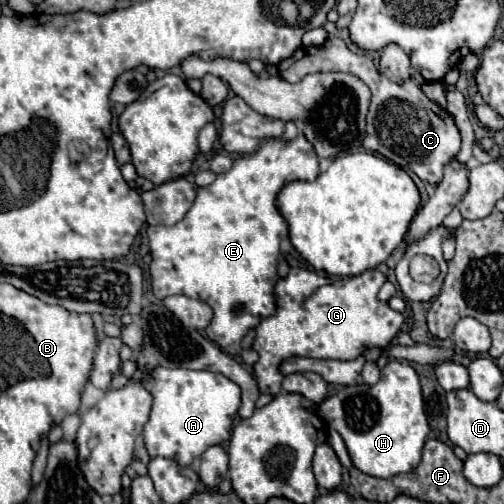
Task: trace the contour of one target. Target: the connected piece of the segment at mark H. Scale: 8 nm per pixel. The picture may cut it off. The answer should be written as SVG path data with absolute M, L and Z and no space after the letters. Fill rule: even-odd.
M389 360L375 386L345 386L339 394L329 396L317 412L341 434L357 470L375 478L391 478L419 466L429 422L423 408L419 376L409 362Z

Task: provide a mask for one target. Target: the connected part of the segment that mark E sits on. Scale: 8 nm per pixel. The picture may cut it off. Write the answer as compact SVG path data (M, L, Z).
M297 136L295 140L267 140L255 154L241 156L233 162L229 172L217 174L217 180L209 186L197 190L197 198L185 218L169 228L149 226L149 250L151 250L151 288L153 294L163 300L173 294L183 294L195 300L201 300L211 306L213 320L207 326L205 334L211 342L215 342L229 356L241 354L243 336L255 328L261 318L275 314L275 282L277 276L277 256L279 244L287 238L289 228L285 218L277 208L277 194L289 182L303 180L311 182L319 174L317 154L313 146L305 140L305 136Z

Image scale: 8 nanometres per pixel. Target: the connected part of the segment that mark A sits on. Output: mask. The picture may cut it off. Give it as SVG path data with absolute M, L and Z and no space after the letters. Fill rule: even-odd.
M153 368L143 374L141 382L153 396L153 410L143 430L145 448L151 458L163 456L185 468L193 466L209 446L229 440L241 404L241 388L229 378L207 370Z

